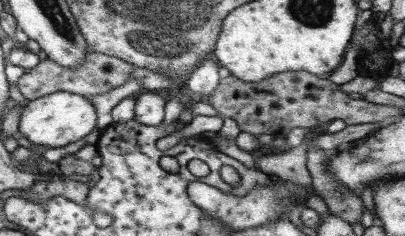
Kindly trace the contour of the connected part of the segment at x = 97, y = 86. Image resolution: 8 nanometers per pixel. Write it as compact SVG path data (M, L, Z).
M92 50L76 71L70 71L70 69L62 67L62 65L58 65L58 63L54 63L50 59L45 59L44 61L39 61L36 67L27 70L16 84L26 100L35 100L58 91L87 96L106 92L126 83L132 68L134 68L132 64L119 60L118 57L104 55Z

